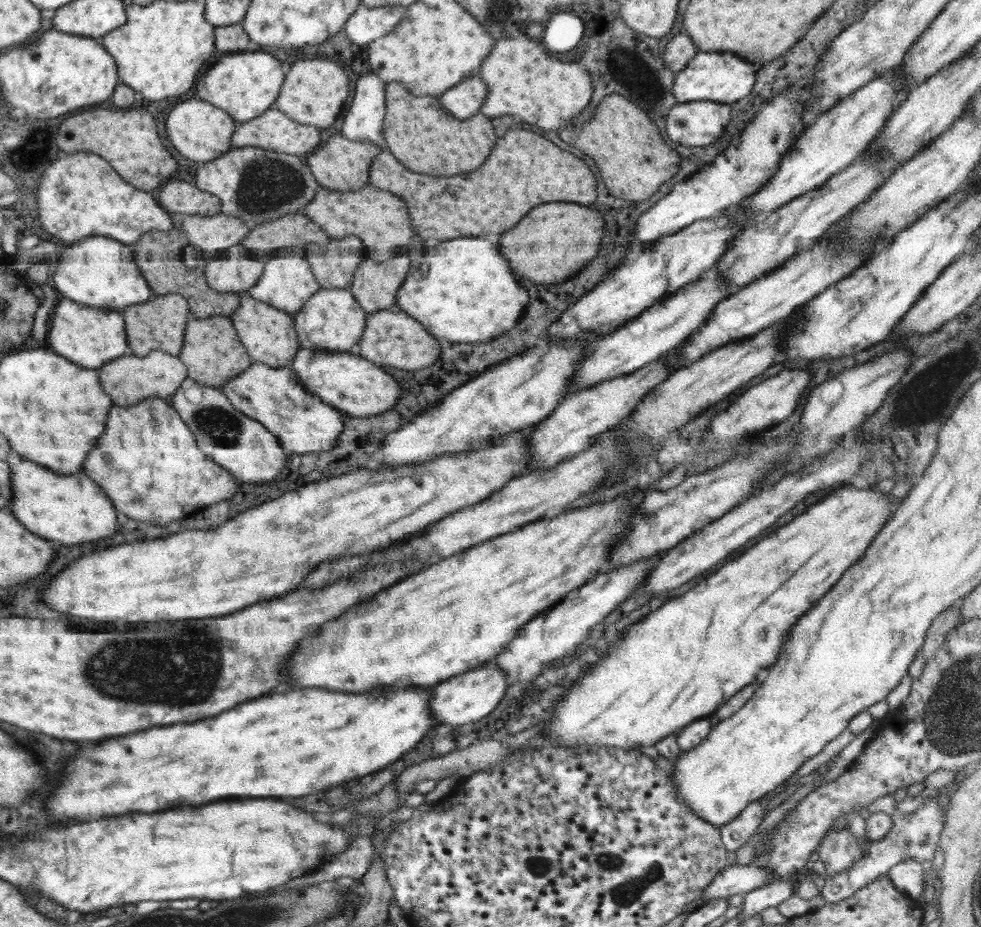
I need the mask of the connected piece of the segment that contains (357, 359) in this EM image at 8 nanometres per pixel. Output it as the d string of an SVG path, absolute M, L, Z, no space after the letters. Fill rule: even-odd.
M300 346L296 356L293 357L290 368L299 376L301 382L309 388L310 392L317 394L323 400L323 404L335 407L346 416L348 414L352 414L352 416L376 416L382 414L390 410L390 408L394 408L394 405L398 403L399 394L402 394L402 388L398 392L398 381L396 379L392 378L377 364L361 357L355 350L324 353Z

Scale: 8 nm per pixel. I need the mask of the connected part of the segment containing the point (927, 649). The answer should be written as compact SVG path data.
M957 603L944 609L944 612L936 616L932 624L928 627L925 634L925 641L921 646L926 661L934 656L938 647L944 642L947 632L959 624L961 614L958 613L958 609L960 609L958 605L960 604Z

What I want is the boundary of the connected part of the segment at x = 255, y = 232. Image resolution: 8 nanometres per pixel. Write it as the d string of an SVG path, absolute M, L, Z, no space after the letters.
M301 212L282 216L272 222L259 224L251 229L250 234L241 240L240 246L256 253L272 253L270 248L298 247L302 250L308 243L325 246L330 237L327 232Z

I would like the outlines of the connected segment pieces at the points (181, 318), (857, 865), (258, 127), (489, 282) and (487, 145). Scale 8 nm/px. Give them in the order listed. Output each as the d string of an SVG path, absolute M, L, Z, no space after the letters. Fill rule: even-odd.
M176 292L160 297L153 296L143 304L132 305L122 310L126 321L127 341L130 343L132 354L142 357L152 351L162 351L178 356L183 347L184 330L187 321L192 317L187 301Z
M888 795L876 800L873 804L867 806L867 810L872 813L884 812L891 817L893 821L892 829L884 836L884 838L874 841L869 845L867 855L843 870L840 874L832 877L825 877L820 882L820 891L824 904L840 903L850 896L854 896L860 888L865 888L875 878L880 875L886 875L890 868L894 868L897 864L902 864L910 858L915 858L920 864L924 860L933 860L934 852L938 852L938 841L940 840L941 832L944 830L946 822L946 808L937 804L939 796L931 798L931 800L923 804L918 811L911 814L904 814L896 808L896 801L893 801L892 796Z
M275 107L252 120L237 124L232 138L232 146L236 148L260 147L286 154L306 154L315 151L321 144L319 127L296 122Z
M466 236L458 240L444 242L432 250L428 250L420 260L411 263L406 281L396 292L396 308L418 320L430 335L448 338L450 342L490 342L496 336L512 330L518 318L524 314L528 306L528 292L520 288L508 268L504 256L500 256L498 248L492 242L476 236Z
M392 82L386 86L384 140L386 148L412 172L454 176L480 168L496 142L496 134L490 118L478 114L468 120L456 120L448 110L440 108L438 98L416 98L402 84ZM474 128L480 128L480 136L474 136Z

